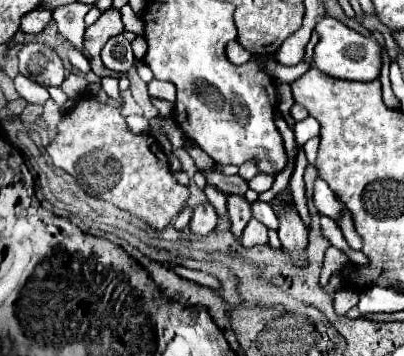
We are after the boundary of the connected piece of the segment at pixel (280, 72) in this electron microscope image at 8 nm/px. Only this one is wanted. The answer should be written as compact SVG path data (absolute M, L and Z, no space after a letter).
M267 61L265 71L267 71L277 83L291 83L293 79L301 77L303 73L307 73L311 67L313 67L313 63L309 63L309 61L301 61L301 63L295 65L295 67L285 67L285 65L279 65L279 63L273 63L273 61Z

